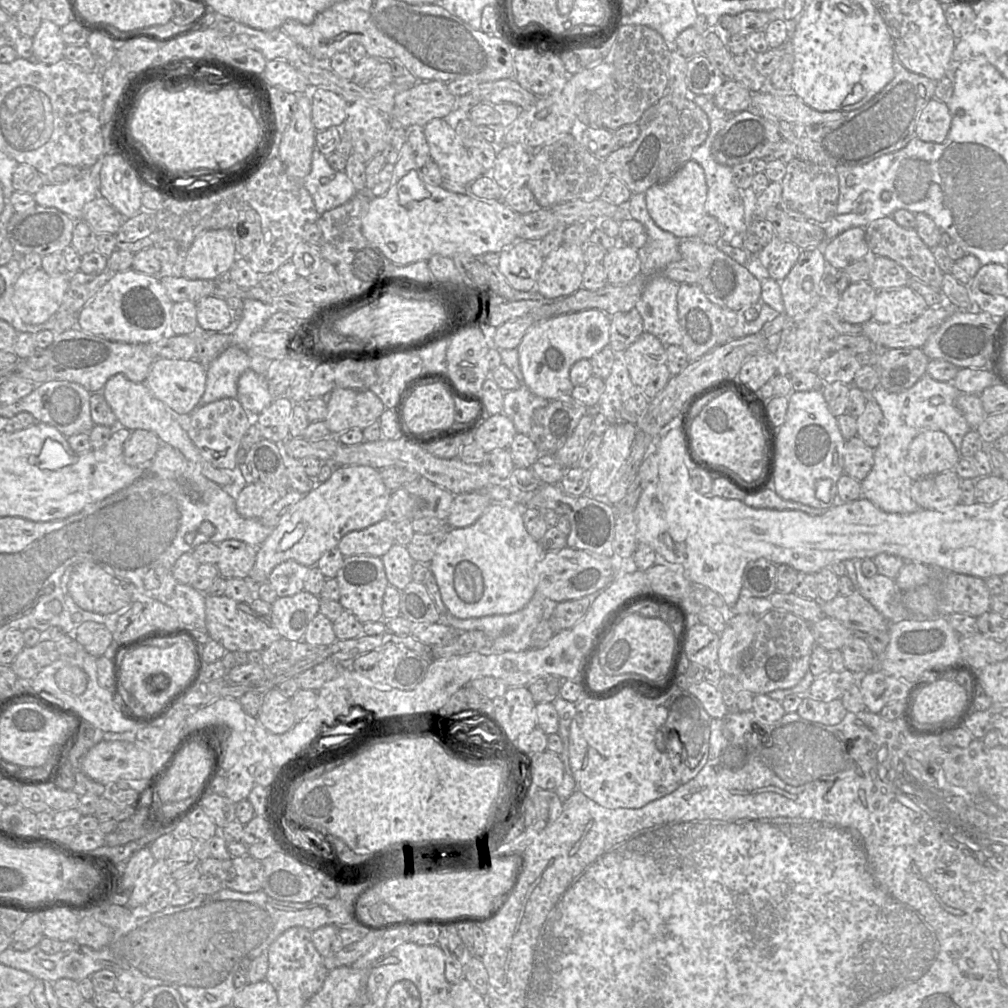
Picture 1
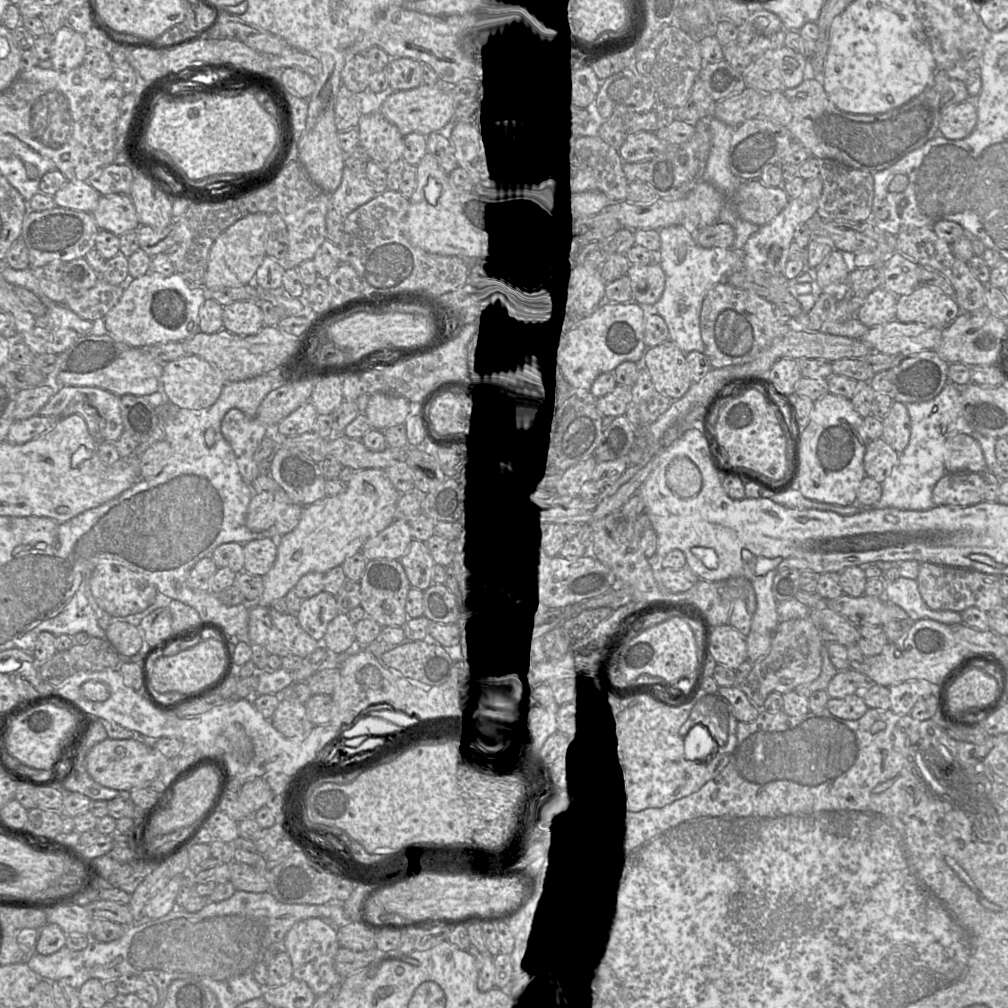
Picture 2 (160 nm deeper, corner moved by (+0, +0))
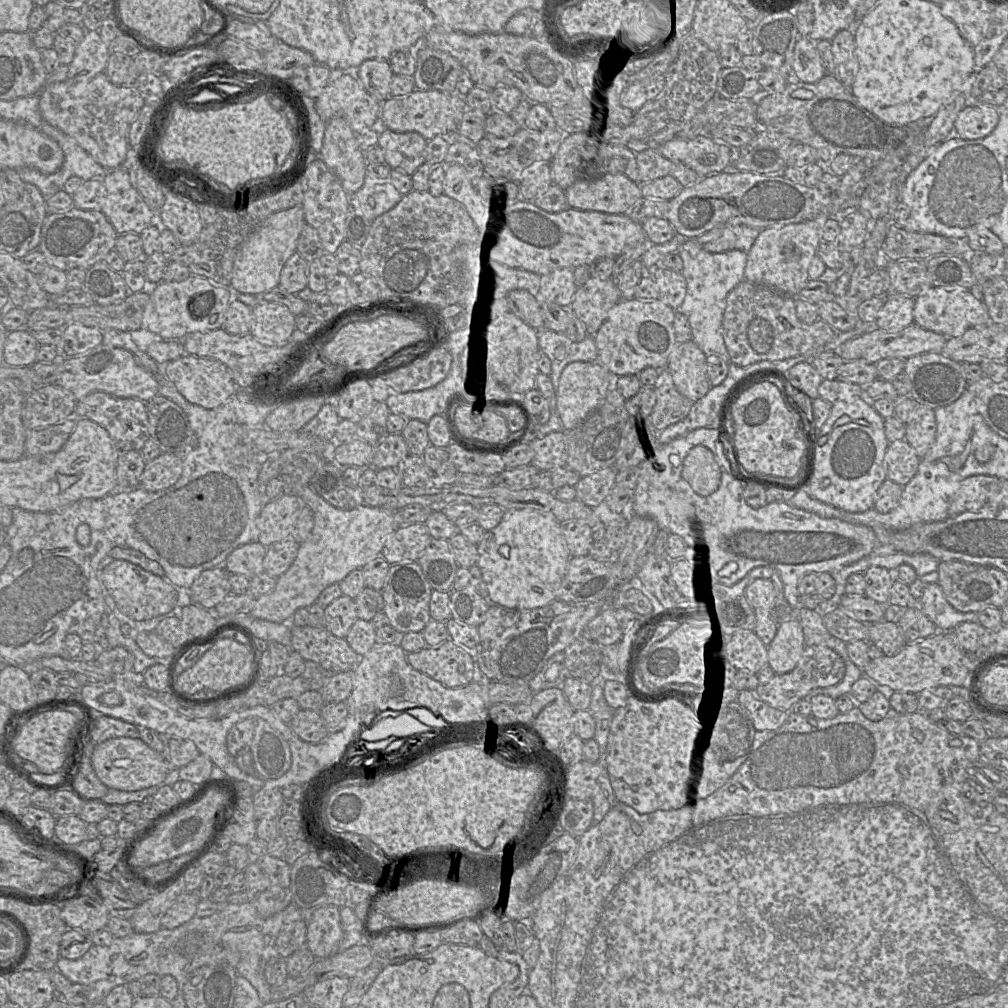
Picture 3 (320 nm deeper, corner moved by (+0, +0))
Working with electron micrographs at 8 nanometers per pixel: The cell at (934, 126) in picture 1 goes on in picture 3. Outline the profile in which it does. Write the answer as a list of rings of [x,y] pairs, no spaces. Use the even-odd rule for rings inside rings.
[[[972,105],[963,108],[954,123],[958,138],[977,140],[988,136],[999,122],[999,110],[989,105]]]

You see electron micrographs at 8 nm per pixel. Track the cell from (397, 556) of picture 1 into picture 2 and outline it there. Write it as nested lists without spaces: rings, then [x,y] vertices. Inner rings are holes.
[[[413,539],[399,562],[413,588],[424,591],[433,584],[433,568],[436,563],[425,542]]]

